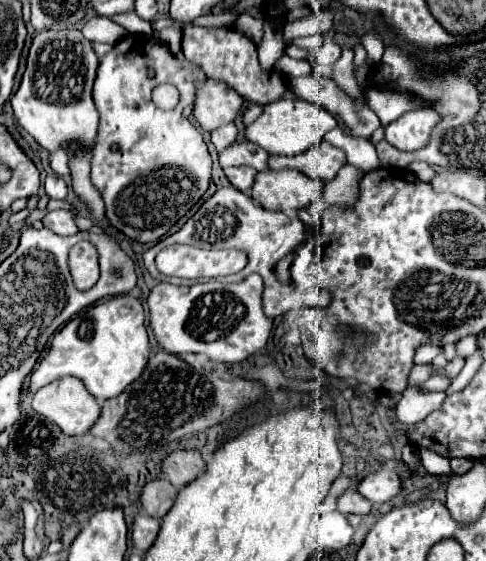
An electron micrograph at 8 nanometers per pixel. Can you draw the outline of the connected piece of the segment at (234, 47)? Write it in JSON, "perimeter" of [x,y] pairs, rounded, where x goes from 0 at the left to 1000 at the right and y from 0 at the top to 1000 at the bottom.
{"perimeter":[[[383,48],[377,55],[372,86],[385,109],[409,116],[422,127],[422,134],[463,144],[508,184],[545,187],[566,176],[578,176],[595,162],[595,137],[574,130],[566,119],[553,123],[549,137],[545,137],[545,123],[537,119],[537,112],[529,105],[525,77],[479,48]]]}

